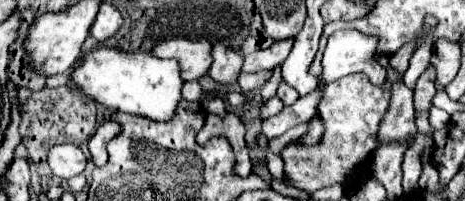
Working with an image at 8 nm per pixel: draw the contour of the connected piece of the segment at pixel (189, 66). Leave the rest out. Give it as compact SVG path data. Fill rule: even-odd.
M173 38L163 40L153 48L157 58L173 58L179 62L183 80L197 80L207 74L211 64L211 44L207 40Z

